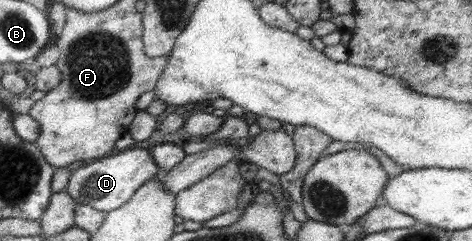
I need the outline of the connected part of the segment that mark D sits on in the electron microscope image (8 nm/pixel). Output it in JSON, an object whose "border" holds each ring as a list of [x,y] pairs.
{"border":[[[124,149],[117,154],[86,162],[84,166],[78,167],[71,172],[63,189],[74,204],[82,203],[82,205],[107,213],[130,200],[135,190],[160,172],[160,168],[154,163],[148,149]]]}

